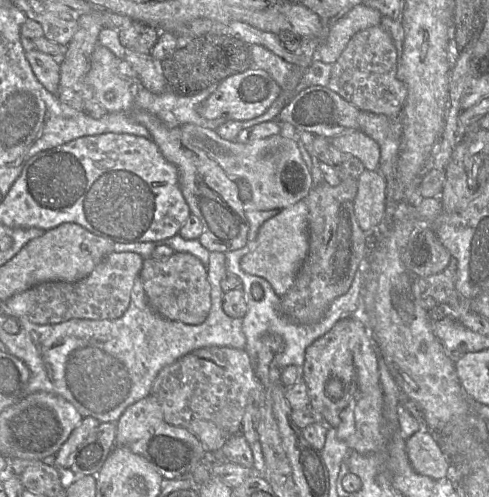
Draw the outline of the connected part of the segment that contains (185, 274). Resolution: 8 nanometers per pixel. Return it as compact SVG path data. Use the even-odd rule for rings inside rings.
M175 252L165 260L144 259L140 272L148 303L159 315L189 325L202 324L211 310L211 286L206 266L194 255Z

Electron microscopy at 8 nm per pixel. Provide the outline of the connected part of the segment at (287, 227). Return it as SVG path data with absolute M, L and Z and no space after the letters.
M304 200L281 209L279 214L268 219L260 228L255 247L240 261L241 269L266 279L275 293L282 297L292 287L296 275L308 253L308 207Z

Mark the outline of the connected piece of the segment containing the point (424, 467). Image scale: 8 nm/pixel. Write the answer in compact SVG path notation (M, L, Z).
M422 428L406 440L406 453L413 470L418 474L435 480L452 475L449 459L427 428Z

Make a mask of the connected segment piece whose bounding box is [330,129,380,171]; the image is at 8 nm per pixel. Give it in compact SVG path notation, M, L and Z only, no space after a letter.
M360 129L330 139L339 151L358 158L368 171L377 171L380 164L380 146Z

